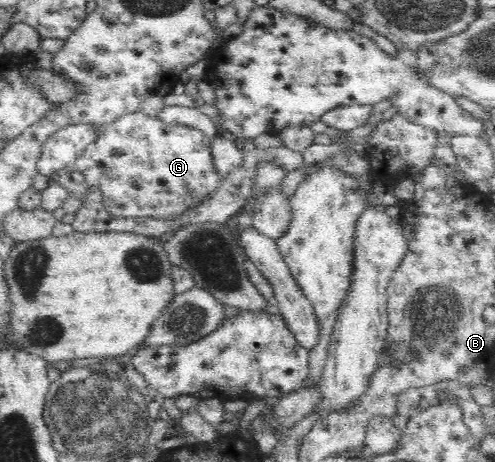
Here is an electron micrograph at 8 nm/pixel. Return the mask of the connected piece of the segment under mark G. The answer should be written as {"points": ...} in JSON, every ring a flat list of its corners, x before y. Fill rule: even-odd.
{"points":[[139,109,126,112,99,131,98,137,83,149,69,164,50,175,51,180,62,185,71,198,86,202,91,190,98,188,102,194,102,206,114,218,156,218,180,220,198,207,222,186,223,177,214,164,211,139,200,129,188,124,166,122,160,116,146,115]]}

